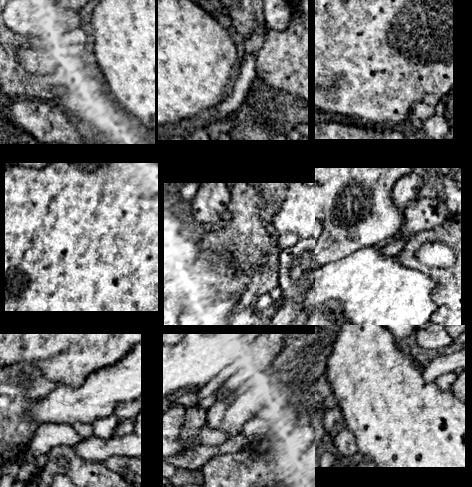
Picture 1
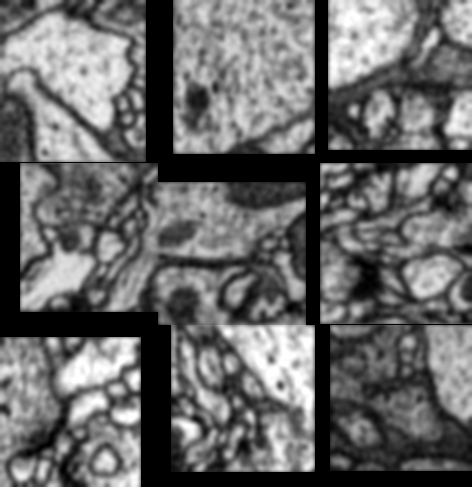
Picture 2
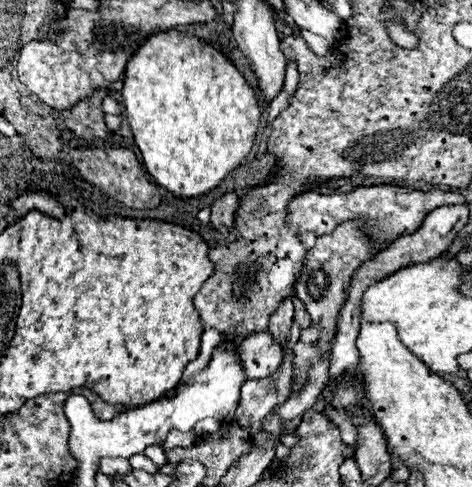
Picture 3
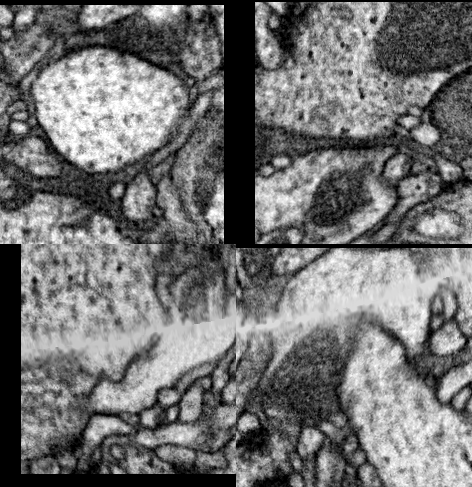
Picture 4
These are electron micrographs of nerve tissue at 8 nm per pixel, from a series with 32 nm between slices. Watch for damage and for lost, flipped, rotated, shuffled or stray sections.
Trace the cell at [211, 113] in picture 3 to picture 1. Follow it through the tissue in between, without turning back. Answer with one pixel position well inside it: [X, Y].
[162, 56]

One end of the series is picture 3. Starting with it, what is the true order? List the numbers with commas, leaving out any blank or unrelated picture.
3, 2, 1, 4

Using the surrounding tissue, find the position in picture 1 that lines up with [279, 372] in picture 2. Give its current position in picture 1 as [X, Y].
[380, 427]

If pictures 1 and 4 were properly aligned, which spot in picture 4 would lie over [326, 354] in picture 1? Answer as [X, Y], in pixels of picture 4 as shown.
[333, 383]

